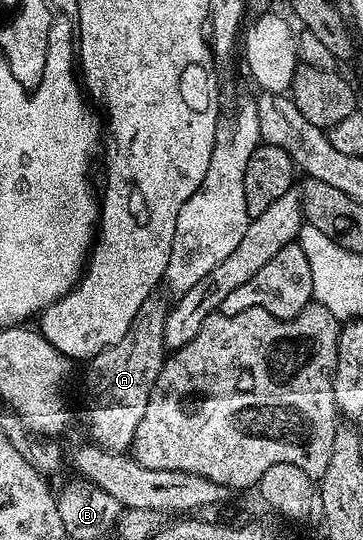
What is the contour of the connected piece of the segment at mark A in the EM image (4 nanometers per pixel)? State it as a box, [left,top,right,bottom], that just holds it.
[86,299,168,454]

